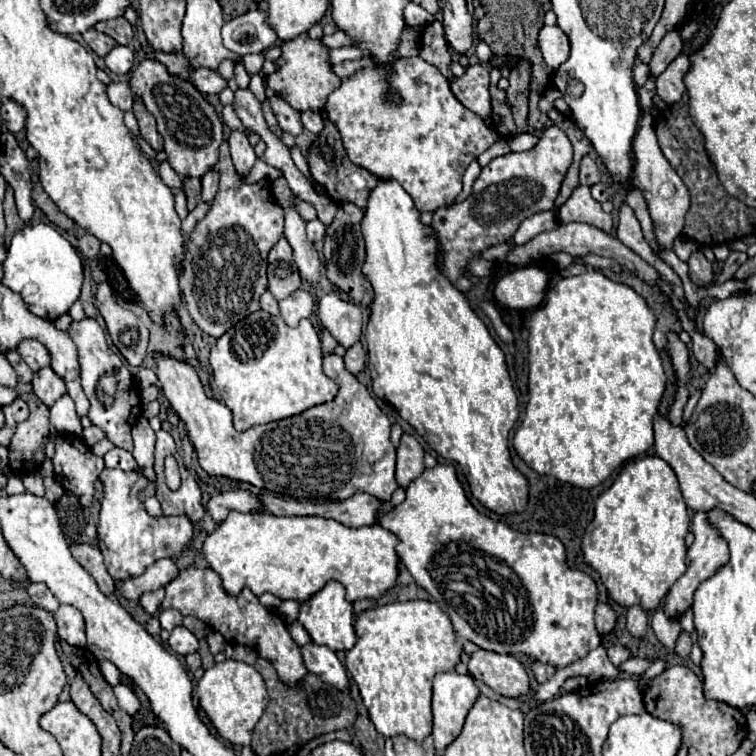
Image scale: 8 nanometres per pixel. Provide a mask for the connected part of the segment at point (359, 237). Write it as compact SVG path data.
M341 205L337 211L337 217L333 223L327 227L325 235L325 263L327 263L327 277L331 283L335 283L339 289L347 289L347 293L353 297L355 305L361 307L371 307L373 303L373 287L363 275L363 265L365 265L365 239L361 233L361 221L363 221L363 209L357 205Z

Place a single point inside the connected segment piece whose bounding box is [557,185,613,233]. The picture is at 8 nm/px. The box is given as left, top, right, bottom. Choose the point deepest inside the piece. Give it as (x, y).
(581, 207)

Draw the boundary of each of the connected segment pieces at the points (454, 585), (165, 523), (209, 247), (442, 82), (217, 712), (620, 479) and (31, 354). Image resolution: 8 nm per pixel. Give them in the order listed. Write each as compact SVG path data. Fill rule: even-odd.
M437 465L433 469L425 469L423 475L407 487L407 499L399 507L377 515L377 525L399 537L395 551L401 557L401 563L449 615L455 631L481 649L509 653L515 657L525 653L531 659L555 667L567 667L601 645L601 637L593 623L597 605L595 581L587 573L567 567L565 547L557 537L541 533L525 535L501 521L481 515L465 497L455 475L455 467ZM491 627L493 637L485 637Z
M103 469L101 477L103 477L103 501L97 523L97 539L109 575L111 577L141 575L147 565L155 563L161 557L179 557L193 537L191 519L187 515L151 517L139 499L139 491L147 485L147 479L137 471L127 473L121 469Z
M221 145L221 155L215 165L215 169L221 173L219 191L211 203L209 213L197 221L191 241L187 259L183 265L181 275L181 289L185 305L193 317L193 321L211 337L221 337L227 329L233 327L233 323L245 319L253 311L259 311L259 297L267 291L267 253L269 249L279 241L283 235L283 207L275 203L271 193L271 181L263 179L255 185L245 185L241 177L237 177L237 171L233 169L231 157L229 157L229 145Z
M403 57L403 61L397 61L393 67L385 69L363 67L355 71L329 93L323 113L339 129L349 159L355 165L367 169L377 179L395 179L411 195L415 207L421 213L433 213L441 207L449 207L461 193L461 177L469 163L501 139L495 129L487 129L481 117L465 109L453 97L447 79L439 73L437 67L429 65L421 57ZM391 93L399 93L401 103L395 103Z
M225 659L215 663L205 675L197 681L197 697L201 709L209 715L211 723L217 727L219 735L231 745L249 745L255 723L259 721L265 705L267 705L267 687L263 677L257 673L253 665L243 661Z
M643 457L635 463L625 465L623 471L617 475L615 483L599 495L595 503L595 517L583 535L581 553L587 565L591 565L593 571L599 575L609 597L617 605L625 609L629 609L631 605L641 605L645 611L655 611L663 603L671 585L687 569L687 549L683 541L687 531L687 505L683 503L683 495L679 491L679 483L673 469L661 457Z
M23 339L19 345L17 345L17 353L23 357L23 361L33 369L33 371L39 371L43 367L49 365L51 357L49 357L49 351L35 339Z

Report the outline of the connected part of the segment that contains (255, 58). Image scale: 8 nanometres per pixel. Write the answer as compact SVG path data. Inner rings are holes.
M251 53L251 55L245 55L245 57L241 59L241 63L245 65L245 69L247 69L249 75L257 75L257 73L261 73L263 61L265 61L265 57L263 57L261 53Z

